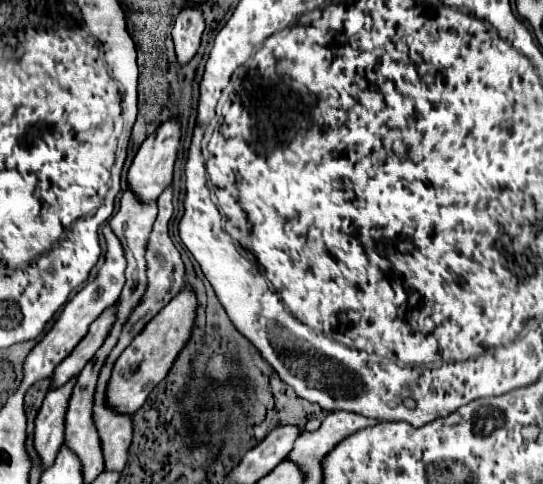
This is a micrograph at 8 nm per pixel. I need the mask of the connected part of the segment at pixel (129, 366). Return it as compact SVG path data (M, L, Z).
M187 284L141 332L141 336L137 336L137 340L133 340L129 344L129 348L125 348L125 352L119 356L115 368L113 368L113 376L107 388L107 400L111 408L117 408L119 412L135 412L139 410L147 396L151 394L151 390L169 374L173 362L177 360L179 352L185 348L185 344L191 338L193 326L195 326L195 314L197 314L197 296L191 288L191 284Z

